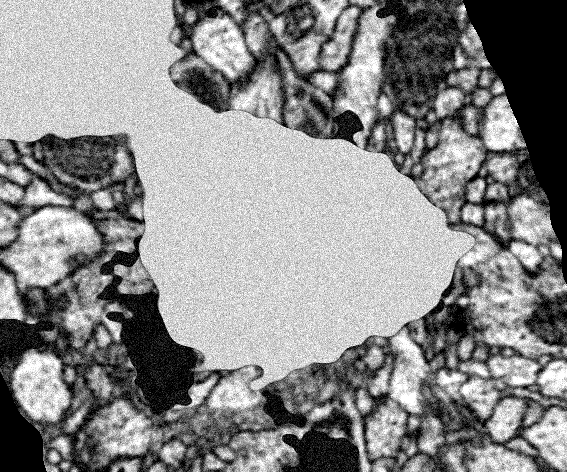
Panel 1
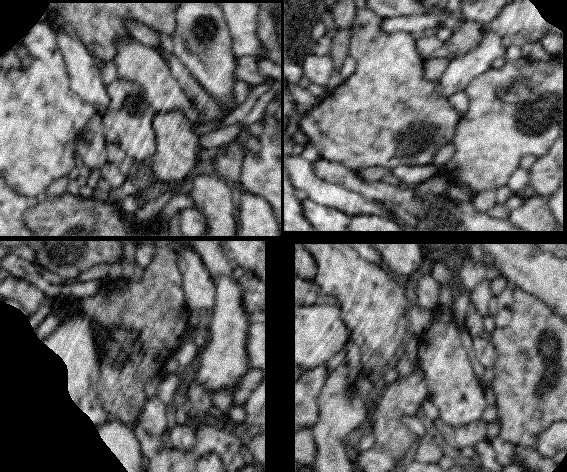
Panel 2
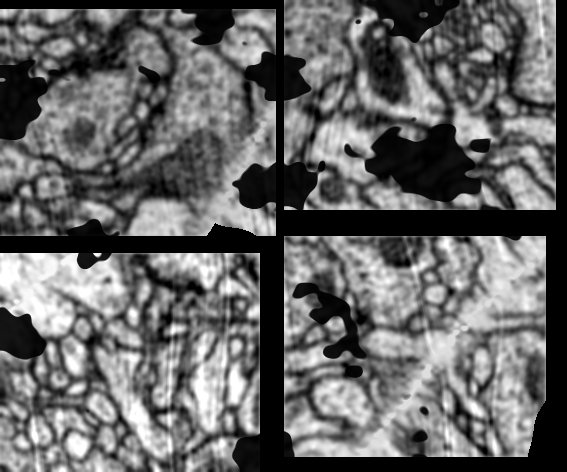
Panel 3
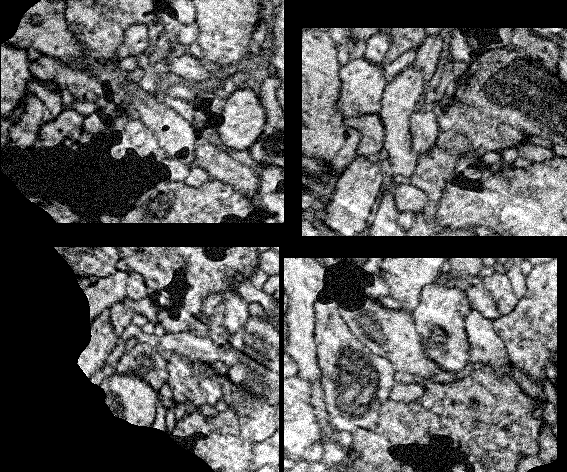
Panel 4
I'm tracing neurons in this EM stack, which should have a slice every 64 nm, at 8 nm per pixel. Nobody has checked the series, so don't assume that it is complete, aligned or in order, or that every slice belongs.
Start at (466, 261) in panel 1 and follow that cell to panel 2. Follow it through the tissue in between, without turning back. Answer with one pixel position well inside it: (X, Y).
(490, 47)

